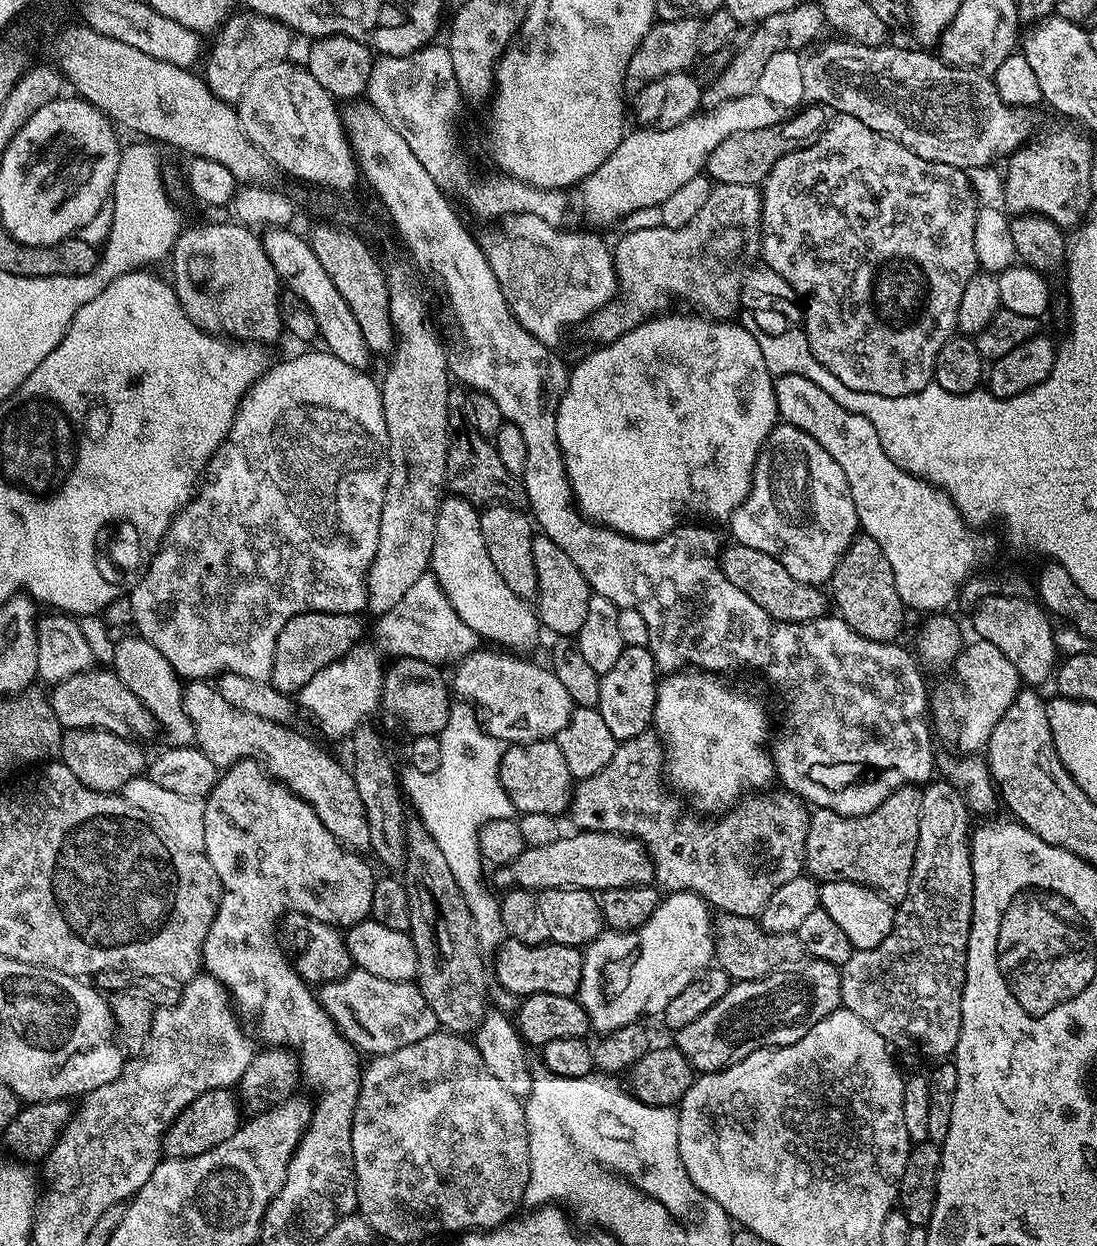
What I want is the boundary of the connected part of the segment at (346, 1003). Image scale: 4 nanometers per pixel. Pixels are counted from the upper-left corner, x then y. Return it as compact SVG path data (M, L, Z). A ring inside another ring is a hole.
M353 967L342 978L319 985L318 995L321 1006L330 1014L338 1030L364 1054L390 1054L438 1031L434 1010L430 1010L430 1002L426 1002L415 982L374 978L374 974Z

